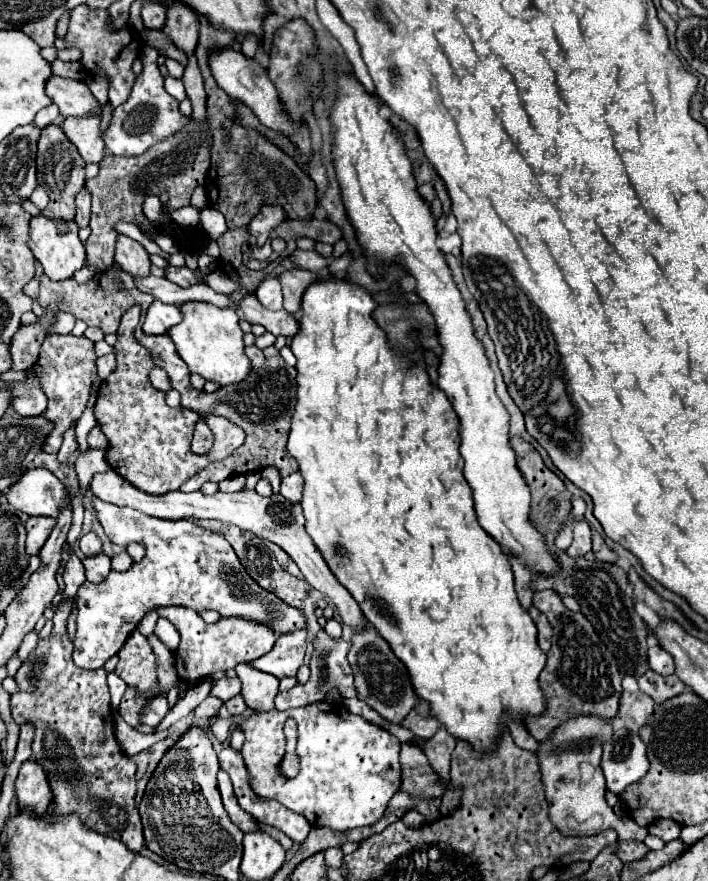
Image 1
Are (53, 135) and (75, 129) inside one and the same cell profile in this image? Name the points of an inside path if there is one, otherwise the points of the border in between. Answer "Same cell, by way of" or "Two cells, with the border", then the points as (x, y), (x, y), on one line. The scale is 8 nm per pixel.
Two cells, with the border (62, 126), (63, 132), (75, 144), (86, 164)

